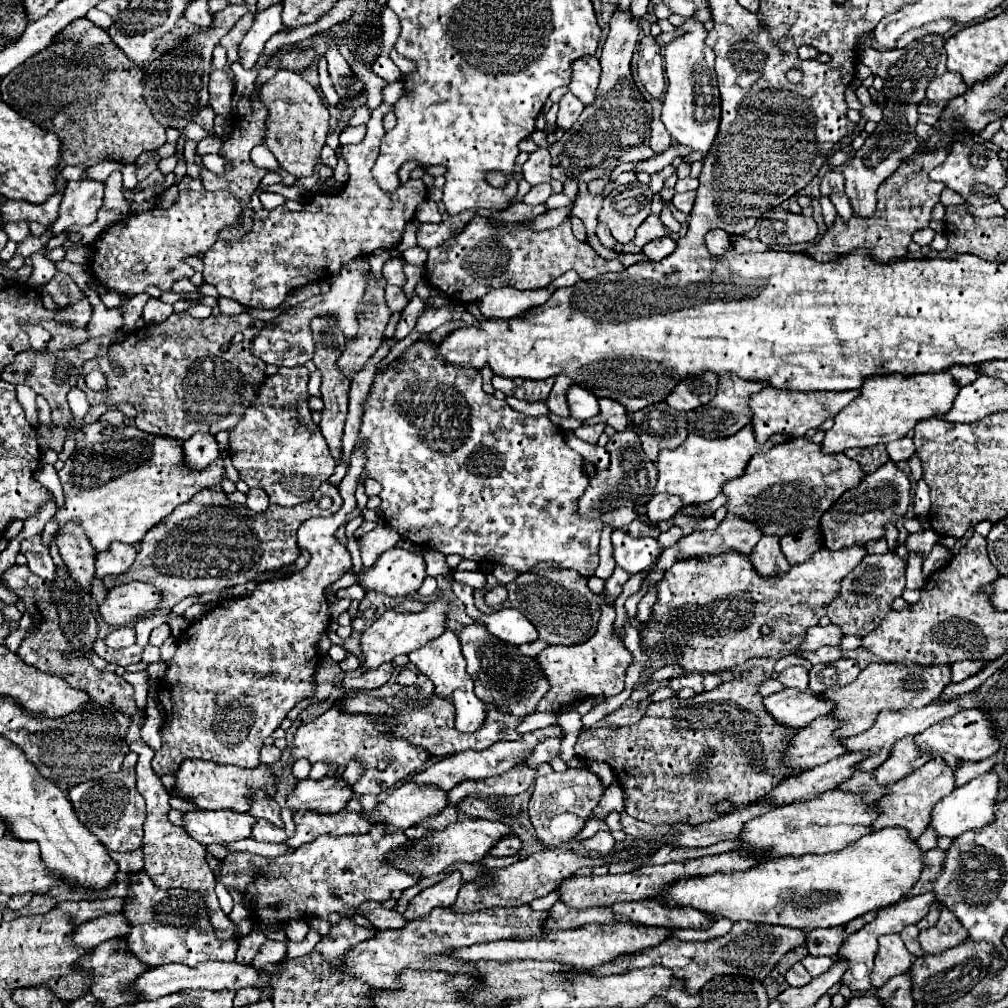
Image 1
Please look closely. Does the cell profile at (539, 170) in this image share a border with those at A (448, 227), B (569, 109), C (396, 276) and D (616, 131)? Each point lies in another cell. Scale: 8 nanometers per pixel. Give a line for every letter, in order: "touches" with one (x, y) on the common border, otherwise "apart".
A: apart
B: apart
C: apart
D: touches (550, 162)

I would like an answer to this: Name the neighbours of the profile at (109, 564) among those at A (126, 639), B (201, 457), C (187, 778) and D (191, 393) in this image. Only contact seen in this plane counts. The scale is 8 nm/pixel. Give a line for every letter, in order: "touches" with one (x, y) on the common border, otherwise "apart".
A: apart
B: apart
C: apart
D: apart

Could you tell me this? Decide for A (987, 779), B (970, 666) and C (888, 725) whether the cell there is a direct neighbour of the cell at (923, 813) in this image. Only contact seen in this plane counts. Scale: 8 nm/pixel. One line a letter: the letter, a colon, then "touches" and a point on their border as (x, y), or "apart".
A: touches (935, 803)
B: apart
C: apart

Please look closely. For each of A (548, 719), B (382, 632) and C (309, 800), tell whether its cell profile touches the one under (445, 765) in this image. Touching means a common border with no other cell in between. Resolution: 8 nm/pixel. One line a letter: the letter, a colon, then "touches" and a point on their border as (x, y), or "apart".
A: touches (540, 729)
B: apart
C: apart

